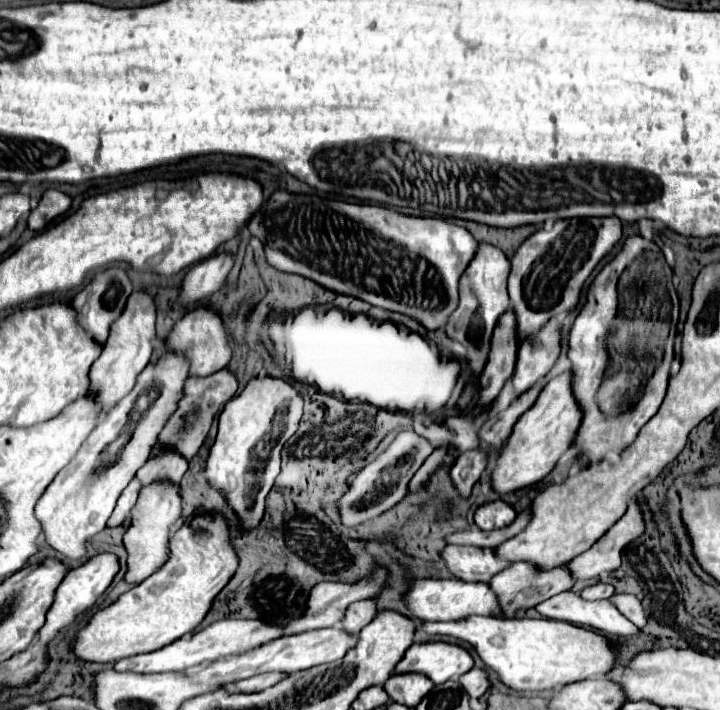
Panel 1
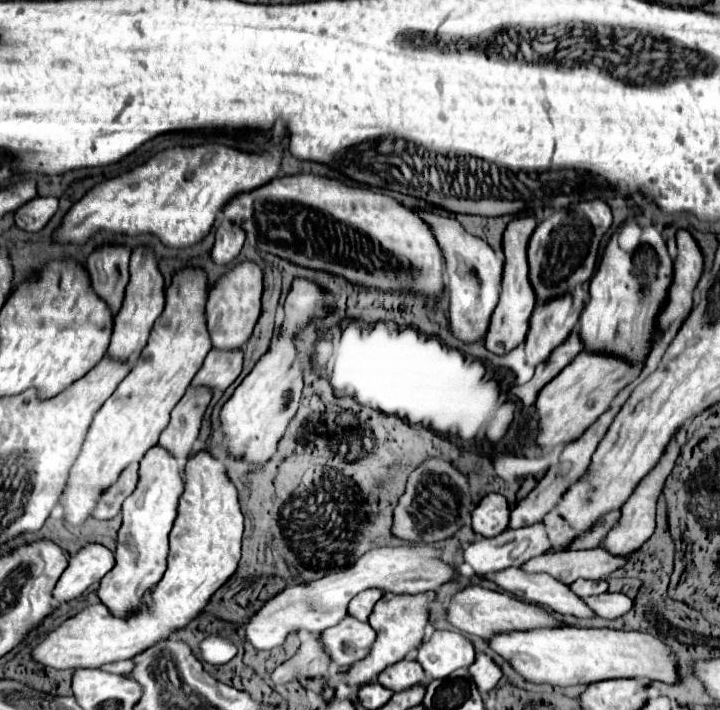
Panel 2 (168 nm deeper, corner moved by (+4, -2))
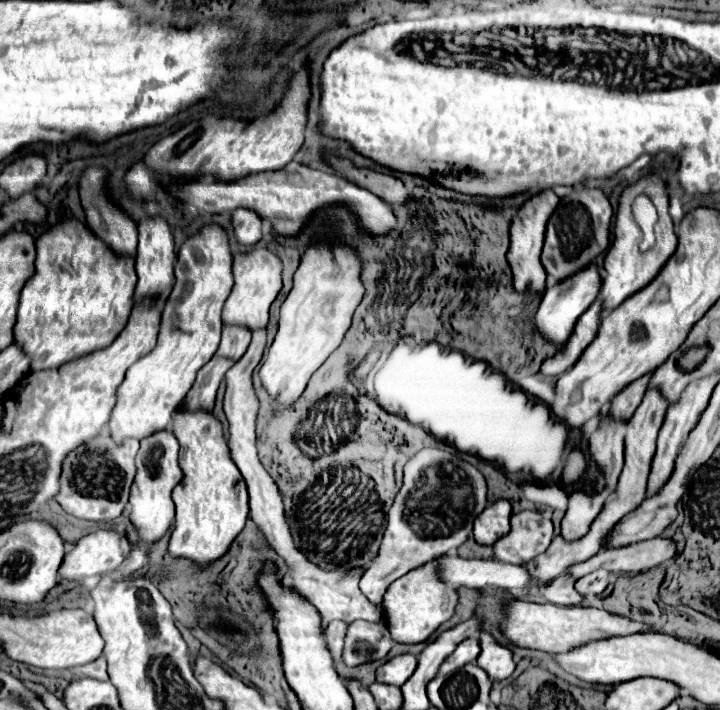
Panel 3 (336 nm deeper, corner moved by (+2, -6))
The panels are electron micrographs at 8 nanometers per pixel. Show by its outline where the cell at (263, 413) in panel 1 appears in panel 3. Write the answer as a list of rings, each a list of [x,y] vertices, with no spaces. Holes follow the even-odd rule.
[[[328,226],[328,236],[312,240],[302,254],[302,262],[294,274],[294,286],[280,310],[276,338],[260,368],[262,384],[282,406],[292,404],[304,392],[310,376],[340,346],[350,328],[352,314],[364,296],[360,280],[362,264],[356,250],[336,238],[334,226]]]

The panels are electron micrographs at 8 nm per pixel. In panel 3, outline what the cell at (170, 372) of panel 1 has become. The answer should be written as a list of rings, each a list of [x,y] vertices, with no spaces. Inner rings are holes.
[[[220,224],[202,226],[182,244],[174,276],[176,284],[162,312],[158,344],[128,368],[118,390],[118,402],[108,424],[116,442],[122,442],[128,436],[142,440],[156,430],[168,428],[172,424],[172,414],[180,408],[184,396],[192,388],[196,372],[216,354],[222,330],[222,304],[234,284],[228,232]]]

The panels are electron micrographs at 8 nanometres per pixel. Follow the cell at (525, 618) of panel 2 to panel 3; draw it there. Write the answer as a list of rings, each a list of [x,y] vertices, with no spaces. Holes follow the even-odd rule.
[[[512,600],[506,608],[506,618],[502,620],[502,632],[522,648],[536,648],[544,652],[570,652],[580,644],[588,644],[600,638],[612,636],[630,636],[636,632],[650,632],[648,624],[630,620],[626,616],[610,614],[600,608],[584,608],[584,606],[556,606],[556,604],[532,604],[522,600]]]

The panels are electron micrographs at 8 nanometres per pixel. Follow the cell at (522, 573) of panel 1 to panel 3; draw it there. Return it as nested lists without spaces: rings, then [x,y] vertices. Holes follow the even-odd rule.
[[[652,538],[644,542],[636,542],[624,548],[614,550],[600,550],[586,562],[574,564],[568,572],[578,580],[594,570],[608,570],[608,572],[644,572],[656,568],[676,556],[676,542],[668,538]]]

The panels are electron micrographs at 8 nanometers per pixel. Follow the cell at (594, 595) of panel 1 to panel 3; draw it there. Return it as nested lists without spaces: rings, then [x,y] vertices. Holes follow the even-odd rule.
[[[596,570],[584,578],[580,578],[576,582],[576,590],[586,596],[586,594],[602,594],[604,588],[608,586],[608,576],[610,572],[604,572],[604,570]]]

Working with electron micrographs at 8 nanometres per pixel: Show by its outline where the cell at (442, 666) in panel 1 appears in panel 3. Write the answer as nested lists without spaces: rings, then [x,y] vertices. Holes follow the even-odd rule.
[[[466,638],[464,642],[458,644],[458,648],[444,660],[440,672],[442,674],[450,674],[458,668],[462,668],[464,664],[468,662],[474,662],[480,654],[480,644],[478,644],[478,638]]]

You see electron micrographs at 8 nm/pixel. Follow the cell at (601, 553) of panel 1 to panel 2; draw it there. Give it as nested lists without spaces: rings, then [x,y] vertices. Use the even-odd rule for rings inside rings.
[[[676,438],[670,442],[670,446],[666,448],[666,454],[662,456],[662,460],[658,462],[658,466],[640,480],[640,484],[636,486],[634,494],[628,498],[628,502],[622,506],[622,516],[620,520],[614,524],[614,528],[604,536],[604,540],[598,544],[600,548],[606,548],[612,556],[628,556],[630,552],[638,550],[654,532],[654,516],[656,516],[656,500],[662,492],[664,480],[670,474],[670,470],[674,468],[674,460],[678,456],[678,446],[676,446]]]

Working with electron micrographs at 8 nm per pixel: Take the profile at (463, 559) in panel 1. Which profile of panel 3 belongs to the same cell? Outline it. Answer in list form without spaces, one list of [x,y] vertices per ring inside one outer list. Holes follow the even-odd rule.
[[[522,510],[512,514],[512,530],[494,544],[496,560],[508,564],[524,564],[542,554],[554,538],[550,516],[538,510]]]

